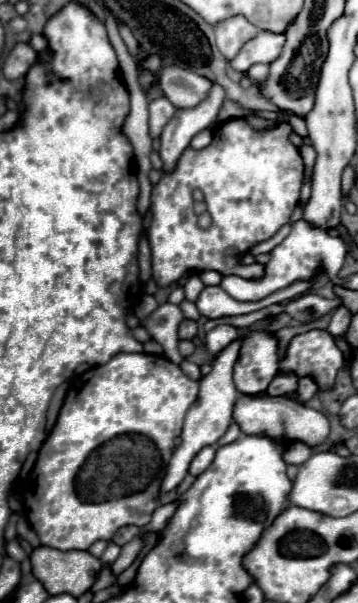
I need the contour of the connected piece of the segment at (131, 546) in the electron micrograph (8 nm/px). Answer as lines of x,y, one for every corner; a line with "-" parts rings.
141,531
141,533
139,533
131,543
127,543
127,545
121,547
121,555
119,555
119,559
111,565
111,567
113,567
113,573
121,573
123,569
127,569
127,567
133,563
133,559
139,555
141,545
143,545
141,535
143,535
143,531

